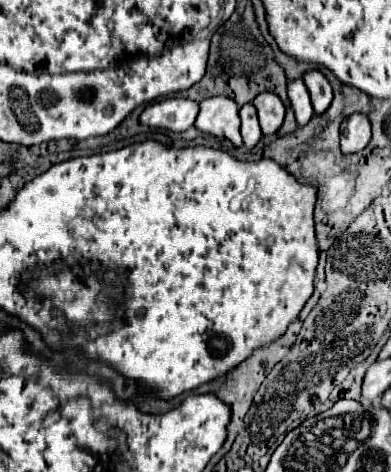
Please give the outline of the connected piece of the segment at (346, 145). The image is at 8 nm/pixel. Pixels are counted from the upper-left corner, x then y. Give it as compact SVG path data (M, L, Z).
M353 113L341 123L341 151L357 153L371 141L371 123L363 113Z

